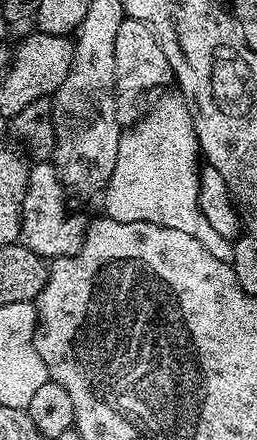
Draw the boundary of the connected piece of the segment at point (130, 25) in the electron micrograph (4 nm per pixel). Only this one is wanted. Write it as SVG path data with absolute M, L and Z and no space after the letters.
M126 17L123 23L119 23L119 32L115 34L115 83L117 84L117 119L122 126L129 127L138 120L137 104L148 93L156 91L160 85L170 84L171 70L167 63L167 55L163 55L163 47L159 47L159 39L147 27L147 23L139 23L139 19Z

